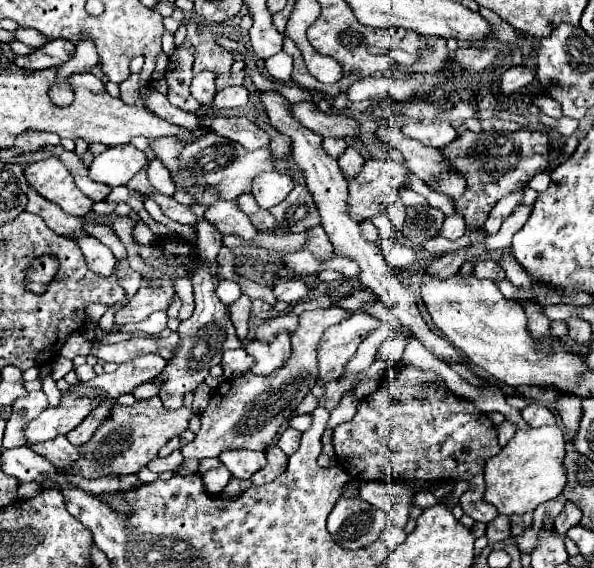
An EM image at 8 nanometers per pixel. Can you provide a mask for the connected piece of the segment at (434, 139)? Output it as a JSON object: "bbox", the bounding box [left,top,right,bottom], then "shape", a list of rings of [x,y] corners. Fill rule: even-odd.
{"bbox":[403,124,459,148],"shape":[[[409,124],[403,128],[403,132],[435,148],[445,148],[459,136],[451,124]]]}

